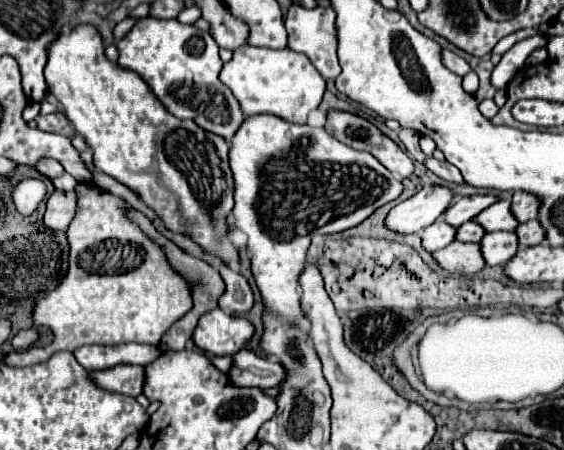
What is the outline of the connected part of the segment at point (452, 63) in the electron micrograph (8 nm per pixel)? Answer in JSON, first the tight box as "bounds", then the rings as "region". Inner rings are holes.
{"bounds":[440,49,470,77],"region":[[[442,49],[440,55],[442,55],[442,63],[444,63],[450,71],[454,71],[456,75],[464,77],[464,75],[470,71],[468,63],[466,63],[462,57],[458,57],[456,53],[452,53],[452,51],[448,51],[448,49]]]}

